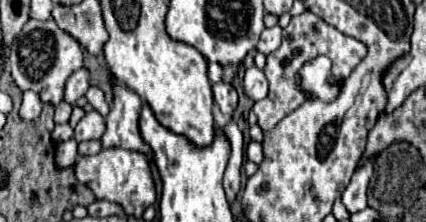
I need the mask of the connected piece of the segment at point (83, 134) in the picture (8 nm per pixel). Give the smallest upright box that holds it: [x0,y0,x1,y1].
[73,111,105,143]

